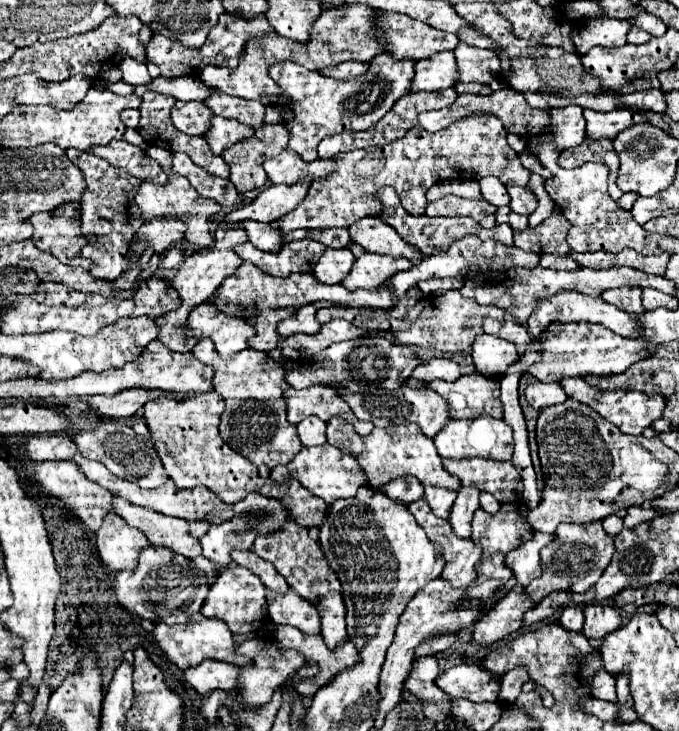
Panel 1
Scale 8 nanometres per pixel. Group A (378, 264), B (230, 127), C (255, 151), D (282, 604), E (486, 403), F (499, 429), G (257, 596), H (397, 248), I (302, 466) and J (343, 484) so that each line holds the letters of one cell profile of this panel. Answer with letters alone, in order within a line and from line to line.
A
B
C
D
E
F
G
H
I J

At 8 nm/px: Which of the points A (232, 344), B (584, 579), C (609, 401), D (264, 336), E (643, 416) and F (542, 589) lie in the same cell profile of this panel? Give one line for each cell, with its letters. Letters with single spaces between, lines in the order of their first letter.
A
B F
C E
D

